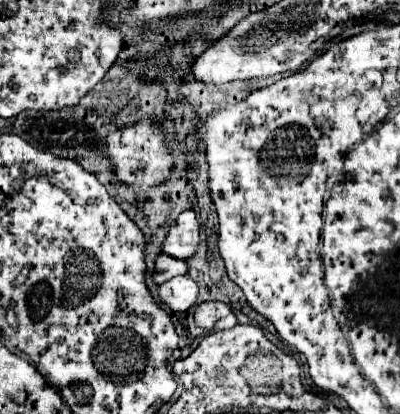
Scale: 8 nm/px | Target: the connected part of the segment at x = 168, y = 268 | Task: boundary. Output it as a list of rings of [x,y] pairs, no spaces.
[[[157,255],[155,257],[155,269],[153,269],[153,281],[157,285],[169,281],[171,277],[187,275],[187,263],[183,259],[173,259],[169,255]]]

